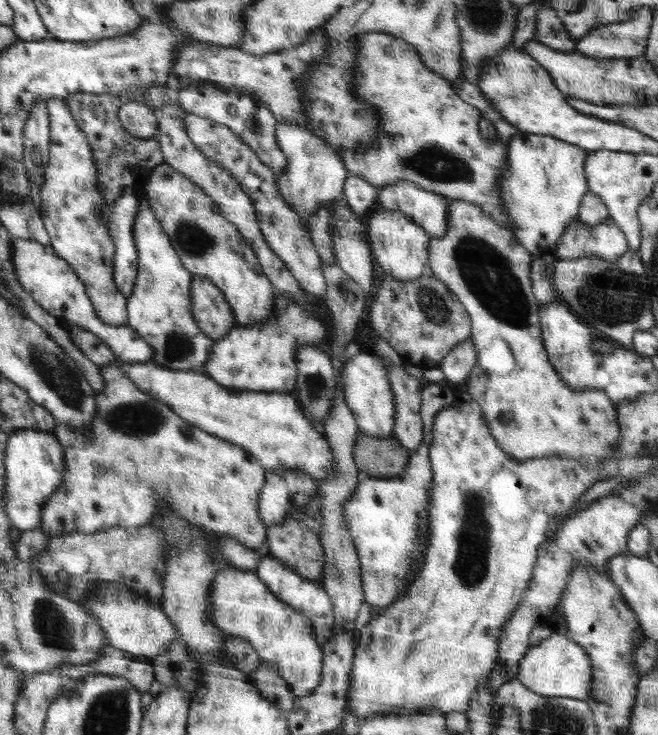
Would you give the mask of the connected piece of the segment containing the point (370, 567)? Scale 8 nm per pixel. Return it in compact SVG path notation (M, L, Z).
M441 380L428 384L428 386L422 386L420 416L422 417L422 425L424 425L424 440L422 440L422 446L418 446L416 450L411 451L403 474L394 479L361 477L356 492L352 492L353 498L350 498L348 503L342 507L342 513L344 513L344 519L346 519L344 525L348 525L352 541L356 545L360 569L362 569L364 600L371 606L376 606L376 608L385 609L406 595L406 590L412 584L413 579L418 578L416 571L412 570L421 570L424 563L429 541L420 543L420 534L422 534L422 528L429 530L426 522L430 520L430 488L432 488L433 482L432 467L430 466L429 453L426 447L429 446L429 442L432 440L432 426L435 416L440 410L452 406L452 402L454 402L452 387L449 383L448 380Z

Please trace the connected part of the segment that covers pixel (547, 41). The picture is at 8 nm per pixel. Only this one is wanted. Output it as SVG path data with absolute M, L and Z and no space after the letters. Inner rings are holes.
M540 5L538 7L538 19L536 19L536 33L534 40L549 46L557 51L574 51L576 48L573 39L563 26L561 13L551 6Z

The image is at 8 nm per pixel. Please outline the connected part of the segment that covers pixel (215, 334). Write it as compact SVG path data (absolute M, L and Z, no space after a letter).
M193 276L191 298L194 321L208 338L216 342L237 326L224 294L207 278Z

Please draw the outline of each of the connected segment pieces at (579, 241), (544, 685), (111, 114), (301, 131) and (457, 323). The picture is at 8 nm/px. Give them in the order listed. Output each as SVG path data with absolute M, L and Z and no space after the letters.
M576 218L563 230L555 246L558 259L597 257L616 261L626 252L629 252L627 239L612 218L587 227Z
M552 634L527 650L517 668L516 681L542 696L587 701L592 686L590 657L576 641Z
M76 92L64 99L74 122L88 138L94 166L98 167L98 191L108 208L116 198L136 186L141 186L155 166L164 164L164 155L156 138L136 138L123 128L118 118L118 110L124 104L122 97L110 93Z
M280 123L276 128L278 147L288 159L288 164L280 176L276 175L276 185L284 201L290 203L290 207L307 222L312 213L316 213L326 201L340 199L348 169L340 157L337 148L329 142L317 137L308 129L296 125L296 123Z
M423 272L418 278L406 280L386 275L383 281L377 295L368 303L365 323L377 337L386 340L398 352L403 364L414 365L422 371L438 368L454 346L471 338L471 318L468 311L446 284L434 275Z

